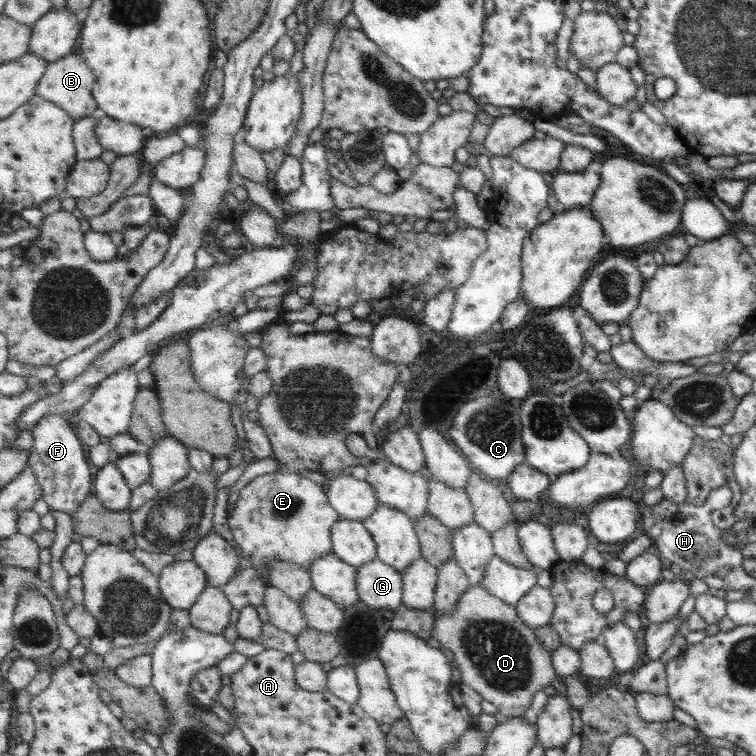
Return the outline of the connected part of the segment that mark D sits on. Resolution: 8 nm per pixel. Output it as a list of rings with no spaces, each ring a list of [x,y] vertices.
[[[469,584],[456,602],[452,613],[441,614],[435,606],[432,611],[436,615],[432,637],[439,642],[439,648],[446,651],[457,664],[460,682],[477,692],[482,700],[491,703],[497,711],[496,715],[504,719],[521,717],[528,711],[533,693],[542,690],[554,680],[555,672],[550,661],[550,652],[535,638],[533,629],[517,616],[514,607],[501,601],[496,595],[489,594],[481,585]]]

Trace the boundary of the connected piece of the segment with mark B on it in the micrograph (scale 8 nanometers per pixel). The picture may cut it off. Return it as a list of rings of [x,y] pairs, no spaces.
[[[69,53],[55,62],[48,63],[48,69],[40,80],[40,84],[37,85],[36,94],[68,110],[77,122],[82,118],[99,113],[98,104],[93,94],[96,82],[96,72],[88,65],[85,58],[81,54]]]

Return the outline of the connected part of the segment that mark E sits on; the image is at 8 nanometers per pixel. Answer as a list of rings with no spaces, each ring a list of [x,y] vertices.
[[[277,472],[269,473],[254,478],[240,492],[239,501],[228,524],[234,540],[241,549],[241,557],[249,559],[258,573],[264,578],[266,586],[271,586],[268,578],[268,564],[273,559],[283,562],[297,563],[305,568],[326,554],[333,553],[332,526],[341,520],[340,514],[335,511],[329,503],[329,496],[326,493],[326,485],[317,484],[314,480],[307,478],[305,474]]]

